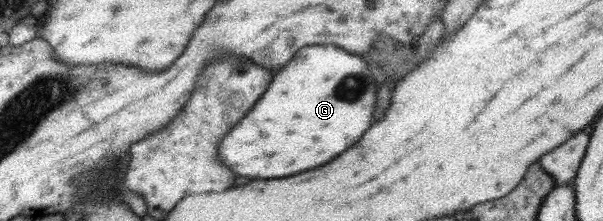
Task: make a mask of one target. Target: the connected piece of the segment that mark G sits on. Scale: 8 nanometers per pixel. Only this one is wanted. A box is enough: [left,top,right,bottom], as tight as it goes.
[219,45,377,179]

